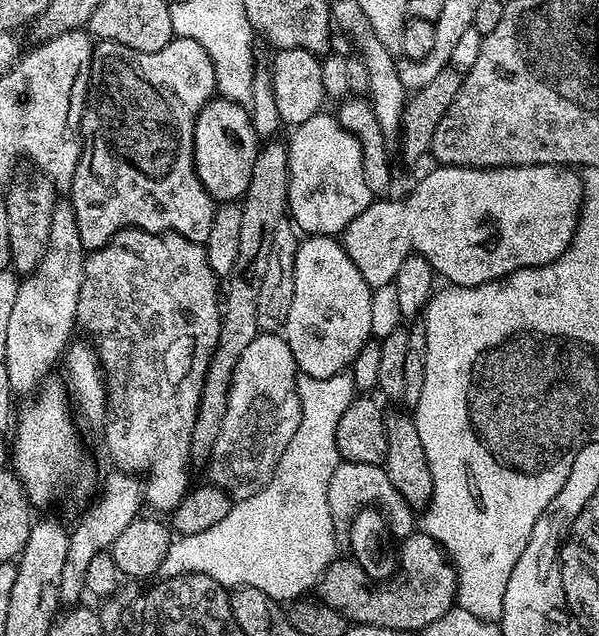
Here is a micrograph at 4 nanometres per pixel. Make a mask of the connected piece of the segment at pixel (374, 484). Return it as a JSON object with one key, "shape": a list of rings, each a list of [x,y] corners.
{"shape":[[[340,461],[339,467],[333,472],[333,480],[329,480],[329,516],[333,516],[336,547],[347,548],[349,546],[351,524],[364,507],[374,507],[383,515],[392,539],[402,540],[416,533],[416,511],[401,496],[401,492],[393,488],[382,465]]]}

